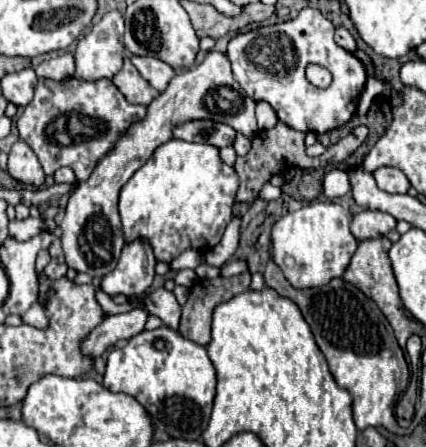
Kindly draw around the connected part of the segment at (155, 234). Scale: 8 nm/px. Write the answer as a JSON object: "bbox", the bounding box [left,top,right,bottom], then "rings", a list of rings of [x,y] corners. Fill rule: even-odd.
{"bbox":[118,139,238,263],"rings":[[[170,139],[154,151],[120,191],[118,209],[124,241],[146,239],[156,261],[162,263],[170,263],[186,249],[206,253],[220,243],[226,225],[232,221],[236,191],[238,173],[220,159],[216,147]]]}

